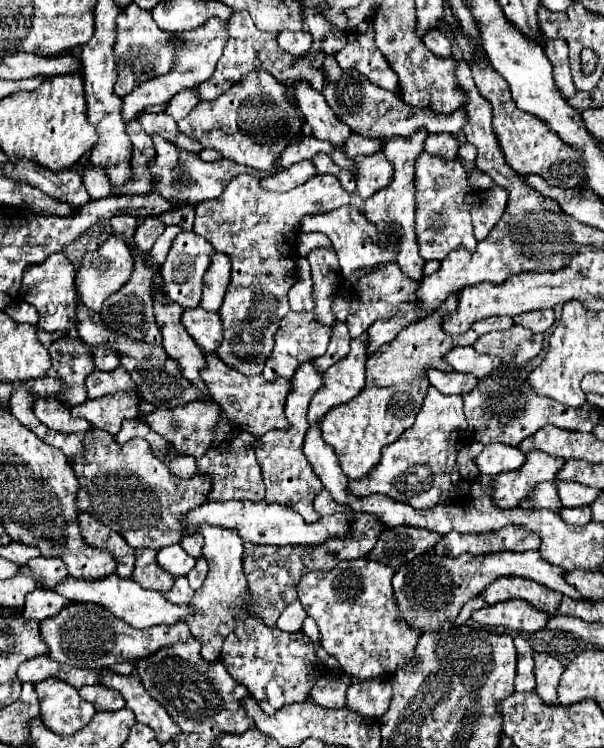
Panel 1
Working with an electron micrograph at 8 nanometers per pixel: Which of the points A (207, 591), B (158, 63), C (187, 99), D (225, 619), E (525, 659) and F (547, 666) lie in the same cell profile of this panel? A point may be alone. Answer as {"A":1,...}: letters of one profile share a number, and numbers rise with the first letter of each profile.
{"A":1,"B":2,"C":3,"D":1,"E":4,"F":5}

